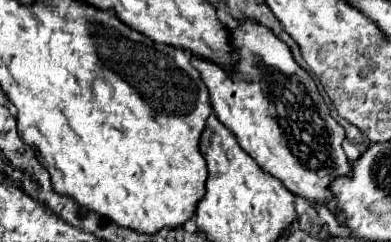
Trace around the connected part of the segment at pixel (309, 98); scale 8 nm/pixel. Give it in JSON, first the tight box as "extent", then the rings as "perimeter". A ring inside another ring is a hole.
{"extent":[192,20,352,204],"perimeter":[[[242,20],[236,30],[230,30],[232,34],[232,48],[238,52],[240,62],[236,64],[234,78],[220,66],[202,60],[192,58],[192,64],[200,70],[204,84],[210,92],[210,102],[216,118],[238,138],[238,144],[246,154],[250,154],[258,166],[278,178],[286,190],[290,190],[296,196],[302,196],[310,204],[328,204],[332,200],[330,184],[340,176],[352,176],[350,160],[344,154],[342,142],[344,142],[344,128],[330,116],[328,106],[324,104],[324,98],[320,96],[316,82],[312,76],[302,70],[290,48],[278,40],[268,28],[252,22]]]}

